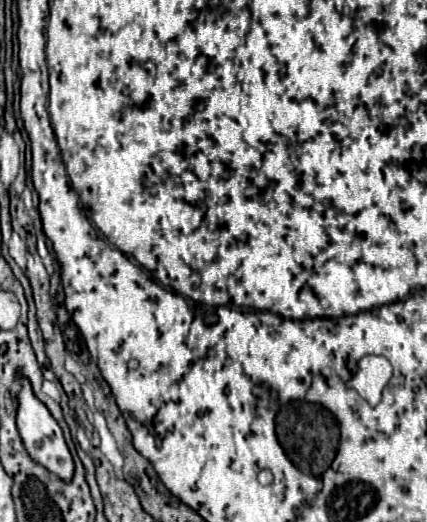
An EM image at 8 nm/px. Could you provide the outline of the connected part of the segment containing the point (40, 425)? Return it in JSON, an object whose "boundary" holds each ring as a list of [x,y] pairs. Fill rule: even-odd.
{"boundary":[[[22,377],[20,383],[22,383],[22,391],[18,393],[18,419],[16,421],[18,421],[18,431],[22,435],[22,441],[24,441],[24,447],[26,447],[28,455],[34,461],[38,461],[38,465],[48,469],[56,477],[60,477],[62,481],[72,481],[74,461],[72,461],[72,455],[70,455],[70,451],[66,447],[60,425],[54,421],[54,417],[50,415],[46,405],[36,399],[36,395],[30,389],[30,381]]]}

